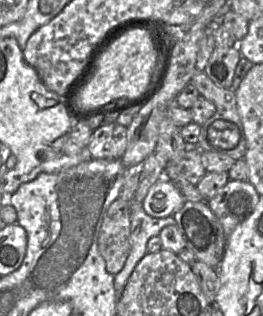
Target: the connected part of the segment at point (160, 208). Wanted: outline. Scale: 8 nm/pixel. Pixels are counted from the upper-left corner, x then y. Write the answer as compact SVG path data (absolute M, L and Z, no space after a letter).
M166 177L157 180L142 202L145 212L153 218L173 216L186 202L179 188Z

